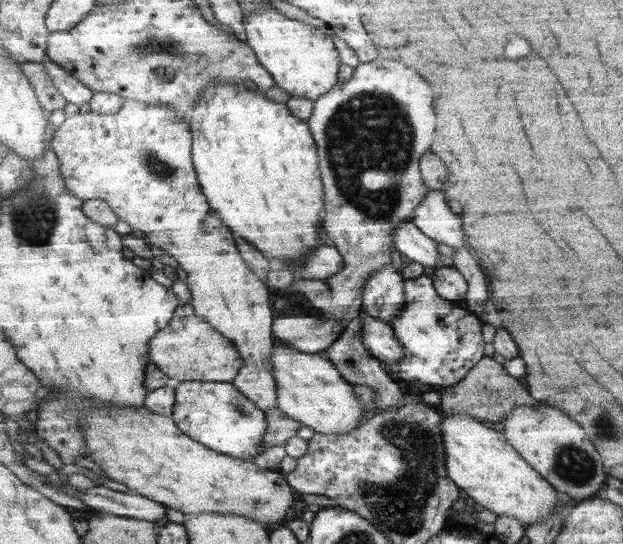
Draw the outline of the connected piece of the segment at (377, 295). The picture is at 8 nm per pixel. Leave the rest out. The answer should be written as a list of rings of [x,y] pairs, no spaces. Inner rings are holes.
[[[387,264],[369,278],[363,298],[364,311],[378,320],[391,324],[405,309],[406,278],[394,266]]]

